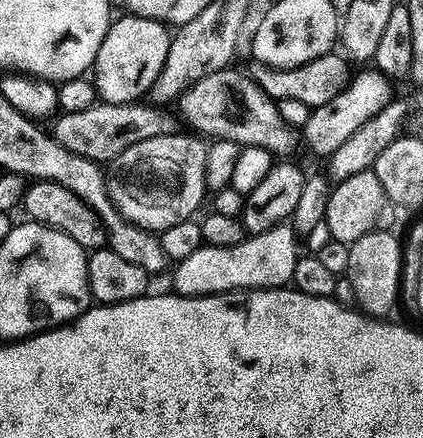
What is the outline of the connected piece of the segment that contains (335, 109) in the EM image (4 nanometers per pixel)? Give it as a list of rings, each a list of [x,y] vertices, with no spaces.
[[[373,66],[367,68],[367,72],[355,71],[346,89],[335,100],[319,108],[310,109],[306,124],[300,128],[300,136],[301,139],[302,136],[306,139],[307,146],[316,155],[328,158],[336,150],[340,150],[340,146],[344,146],[344,142],[348,142],[348,138],[352,138],[352,134],[356,134],[356,130],[360,130],[364,122],[368,122],[368,118],[376,118],[376,114],[380,114],[380,110],[390,104],[391,78]]]

